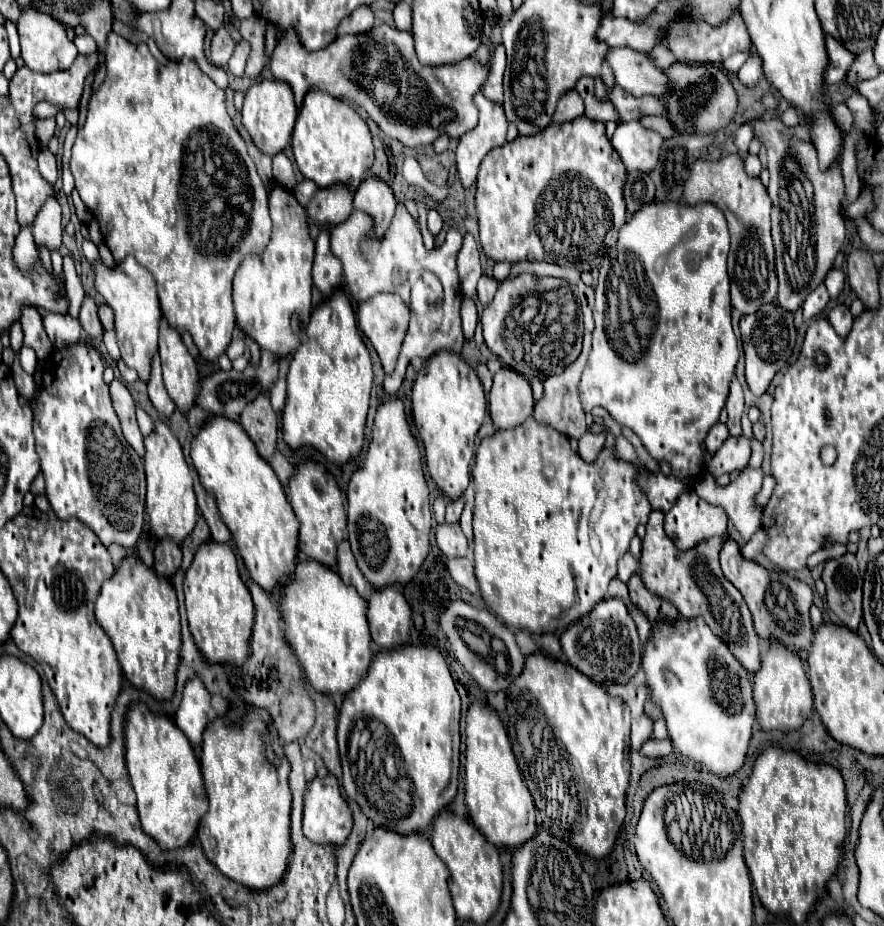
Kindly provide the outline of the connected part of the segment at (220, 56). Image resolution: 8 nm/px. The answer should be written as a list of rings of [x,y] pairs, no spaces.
[[[225,22],[225,24],[215,32],[213,42],[211,42],[211,60],[213,60],[213,64],[219,66],[219,68],[225,68],[227,62],[229,62],[229,58],[233,56],[235,46],[237,46],[237,44],[235,44],[233,36],[229,34],[227,22]]]

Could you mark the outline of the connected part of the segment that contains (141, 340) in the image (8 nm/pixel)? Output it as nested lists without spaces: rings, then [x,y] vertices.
[[[127,256],[121,262],[121,266],[115,264],[113,268],[103,264],[103,260],[99,258],[93,264],[93,272],[95,272],[97,292],[105,298],[105,302],[115,312],[115,332],[121,348],[121,360],[127,366],[135,368],[139,378],[147,382],[151,370],[151,358],[153,352],[157,350],[157,332],[159,332],[159,318],[161,318],[161,308],[157,306],[157,290],[153,286],[153,278],[145,274],[145,268],[137,264],[133,256]]]

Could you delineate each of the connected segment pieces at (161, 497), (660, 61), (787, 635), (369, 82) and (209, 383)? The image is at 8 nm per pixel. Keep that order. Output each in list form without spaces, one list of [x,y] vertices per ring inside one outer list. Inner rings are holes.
[[[163,420],[153,422],[151,436],[145,438],[145,474],[147,474],[147,514],[151,522],[151,530],[157,538],[173,538],[175,542],[183,542],[195,526],[197,520],[197,500],[193,490],[191,468],[185,460],[183,448],[177,436]]]
[[[657,44],[649,54],[651,54],[651,58],[655,60],[655,64],[661,66],[661,68],[669,68],[671,64],[677,62],[677,60],[675,60],[667,50],[665,50],[665,46],[661,46],[661,44]]]
[[[727,538],[721,546],[721,570],[729,582],[737,586],[737,590],[743,594],[751,614],[753,614],[753,624],[759,634],[759,638],[767,640],[771,634],[777,636],[789,650],[799,652],[801,648],[807,648],[811,638],[813,638],[813,628],[809,622],[809,606],[813,600],[813,592],[805,582],[799,580],[787,580],[787,590],[781,592],[767,592],[771,578],[771,570],[765,566],[745,560],[741,556],[741,548],[733,538]]]
[[[389,24],[375,26],[367,34],[339,36],[323,52],[309,52],[301,44],[297,30],[289,28],[283,32],[269,60],[275,80],[291,84],[297,106],[301,106],[303,94],[309,88],[325,90],[331,96],[361,106],[385,136],[405,146],[433,144],[441,130],[449,130],[453,138],[471,130],[477,124],[473,96],[487,78],[489,62],[481,66],[479,62],[465,60],[449,66],[419,66],[419,70],[415,70],[415,64],[421,62],[413,48],[413,34],[401,32]]]
[[[261,352],[261,360],[259,366],[247,366],[243,372],[215,372],[213,376],[205,376],[199,380],[199,394],[195,404],[201,406],[203,410],[207,410],[209,414],[225,414],[231,420],[239,420],[241,410],[253,402],[259,394],[269,394],[271,386],[277,382],[279,376],[279,364],[277,364],[277,356],[269,354],[269,352]]]

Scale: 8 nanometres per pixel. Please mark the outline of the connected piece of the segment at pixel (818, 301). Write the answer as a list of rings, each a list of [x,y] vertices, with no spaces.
[[[822,283],[821,286],[817,287],[817,290],[813,290],[813,292],[807,296],[807,300],[805,300],[805,304],[803,304],[803,316],[805,316],[805,320],[811,320],[811,318],[815,318],[817,314],[821,314],[821,312],[825,310],[827,302],[829,302],[829,293],[824,283]]]

